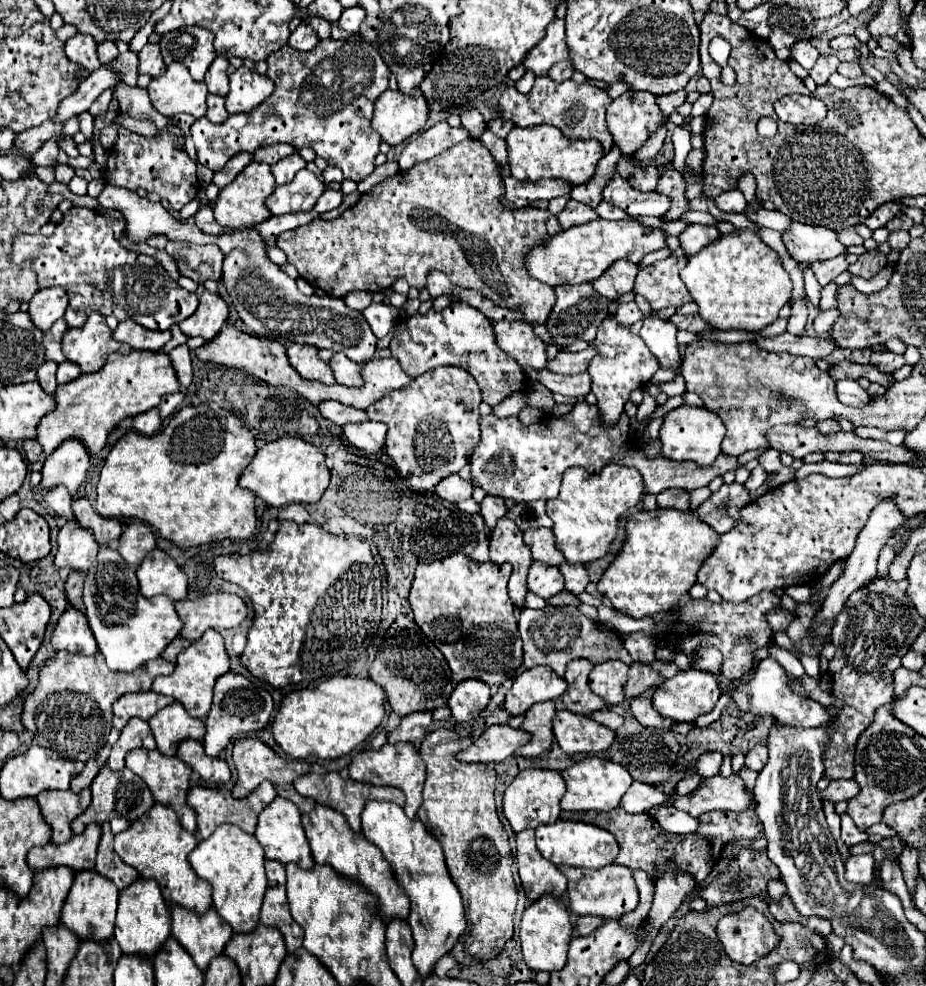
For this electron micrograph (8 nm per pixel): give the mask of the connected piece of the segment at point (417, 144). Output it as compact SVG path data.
M446 121L436 123L434 127L422 131L414 141L408 143L408 147L402 151L398 159L400 169L406 171L420 161L428 161L430 157L444 153L444 149L448 149L450 145L456 145L468 137L470 131L466 127L450 127Z

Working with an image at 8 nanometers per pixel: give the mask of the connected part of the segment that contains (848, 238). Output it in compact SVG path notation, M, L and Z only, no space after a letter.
M842 229L842 231L836 231L836 235L842 245L862 245L864 243L864 239L854 229L848 229L848 231Z

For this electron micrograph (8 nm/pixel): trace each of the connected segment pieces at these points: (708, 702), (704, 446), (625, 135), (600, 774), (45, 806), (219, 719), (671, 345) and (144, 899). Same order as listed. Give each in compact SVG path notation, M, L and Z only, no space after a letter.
M688 669L676 673L672 679L666 679L662 685L658 685L652 697L652 705L662 717L682 723L682 721L696 721L696 717L710 713L718 703L718 699L720 699L720 687L716 677L708 671Z
M680 405L664 415L664 423L660 427L662 455L674 461L698 461L698 465L710 465L720 453L720 443L724 439L724 425L718 415L708 411L706 407Z
M626 91L610 103L606 121L614 143L620 147L624 157L630 157L658 129L664 117L656 105L654 95Z
M584 757L584 759L576 761L574 765L566 767L562 771L562 777L568 787L562 797L562 803L560 803L564 811L590 811L590 809L610 811L610 809L616 809L620 805L622 795L632 785L632 777L622 765L618 765L610 759L602 759L602 757Z
M70 789L42 791L36 799L38 799L38 805L42 809L46 823L52 827L52 841L60 845L72 837L70 823L84 809L88 809L92 801L92 793L90 789L82 789L80 793L74 793Z
M228 671L226 675L216 679L214 685L214 703L210 713L206 715L206 735L204 735L204 749L210 757L218 757L220 751L226 749L226 745L230 743L232 737L236 737L238 733L254 733L260 731L268 725L270 715L274 709L274 701L272 695L264 689L264 687L256 687L250 679Z
M644 319L640 337L648 349L656 351L656 359L664 369L674 369L680 373L680 355L676 343L676 327L662 319Z
M138 877L138 881L122 889L120 901L118 901L114 937L120 943L122 953L146 955L146 957L154 955L160 949L160 945L170 937L170 911L160 893L160 885L154 879Z

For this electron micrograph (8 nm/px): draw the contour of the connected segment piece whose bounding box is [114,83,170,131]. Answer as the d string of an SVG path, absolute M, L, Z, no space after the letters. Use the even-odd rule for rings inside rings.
M118 83L114 97L120 101L120 111L128 113L136 119L148 119L152 121L160 131L164 131L168 127L168 117L162 117L152 105L150 105L150 97L146 93L146 89L140 87L130 87L126 83Z

